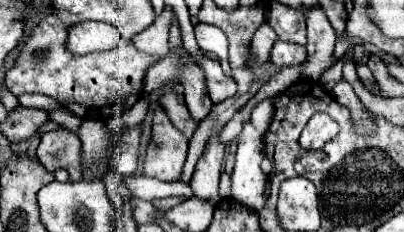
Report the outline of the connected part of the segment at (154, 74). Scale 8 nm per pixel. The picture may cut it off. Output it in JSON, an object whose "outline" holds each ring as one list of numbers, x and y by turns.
{"outline":[[185,47,173,49,173,53,169,53,165,59,149,69,145,77,145,93,153,93,171,81,185,87,189,113,193,113,197,121,203,121,209,115,213,103,207,93,205,73,199,67,197,59,185,51]]}

